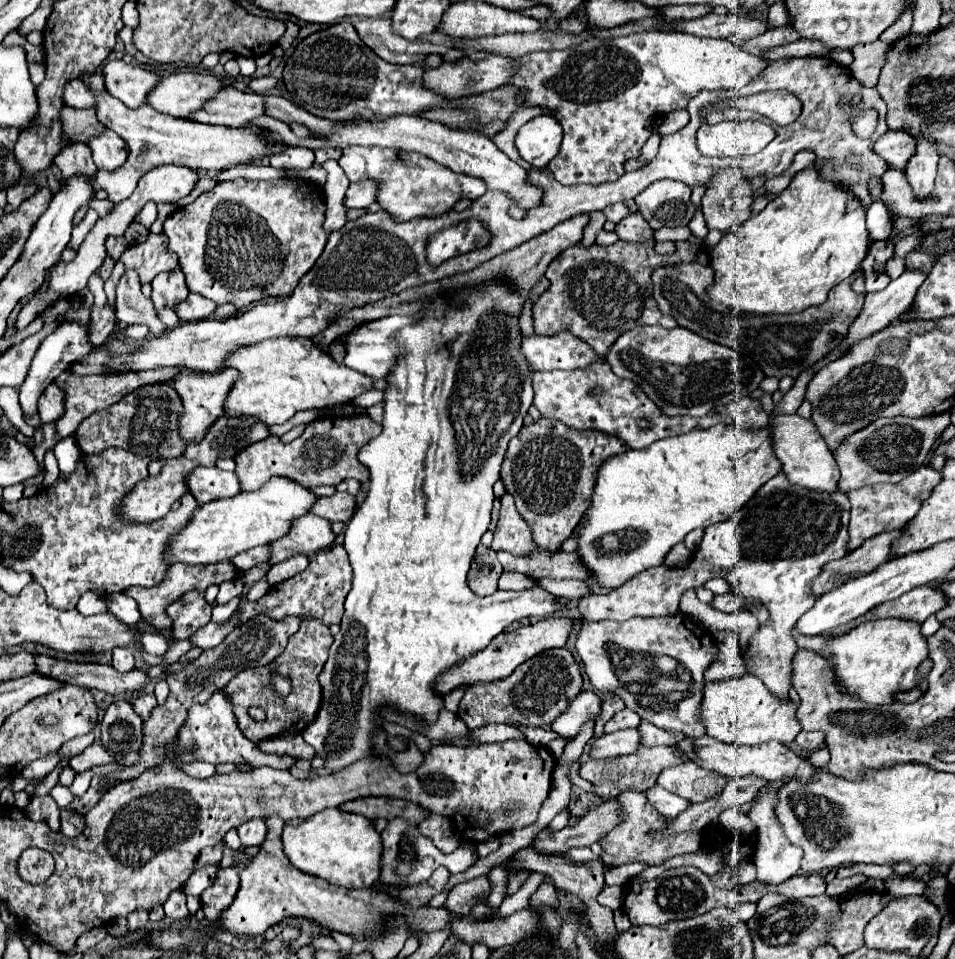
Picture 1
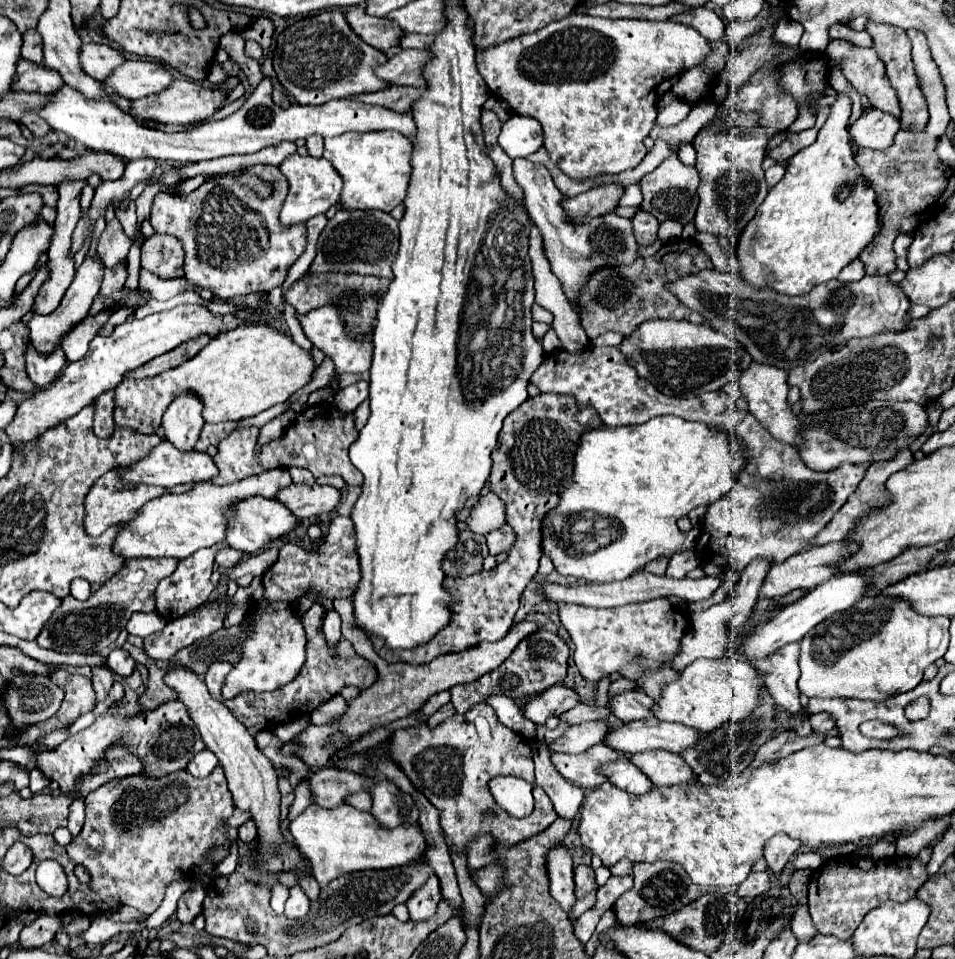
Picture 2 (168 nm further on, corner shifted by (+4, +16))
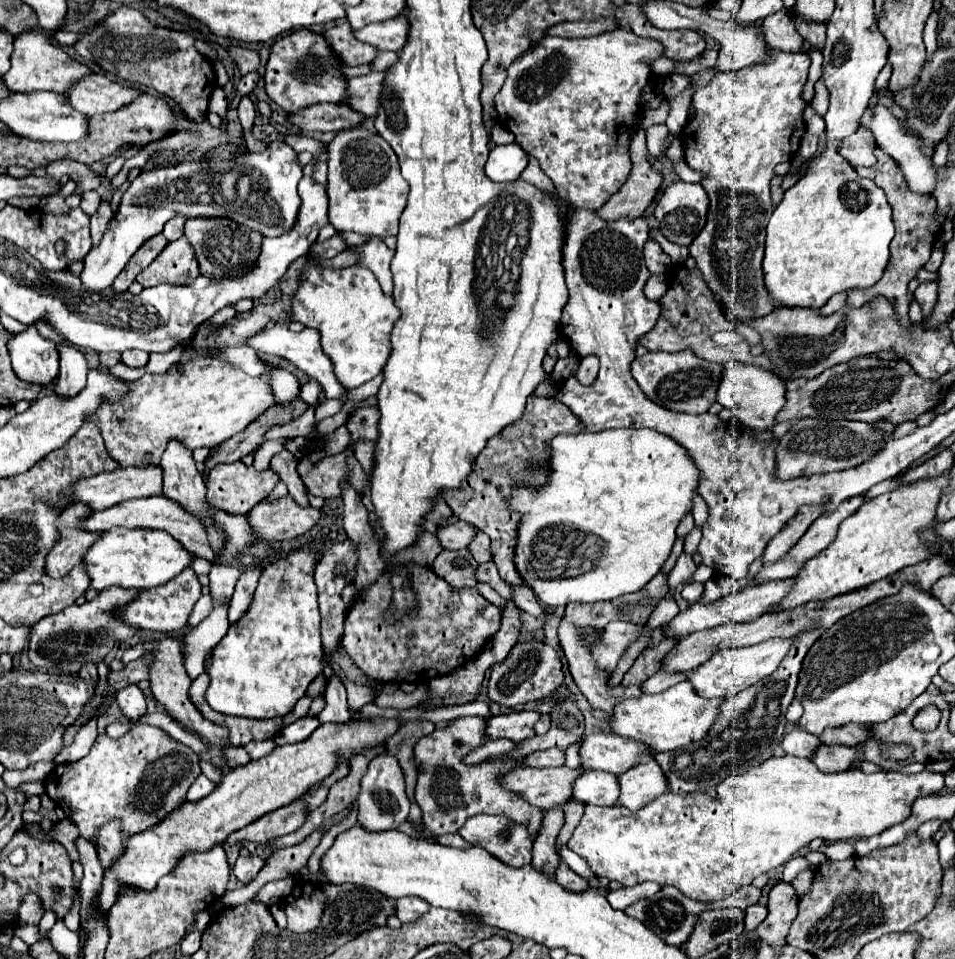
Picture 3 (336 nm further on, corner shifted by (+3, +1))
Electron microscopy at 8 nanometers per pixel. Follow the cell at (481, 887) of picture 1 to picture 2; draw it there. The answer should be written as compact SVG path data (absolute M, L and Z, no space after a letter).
M430 874L430 878L426 880L426 884L422 888L418 888L410 900L406 900L406 906L410 910L410 920L426 920L436 912L438 902L442 900L440 894L440 882L434 874Z

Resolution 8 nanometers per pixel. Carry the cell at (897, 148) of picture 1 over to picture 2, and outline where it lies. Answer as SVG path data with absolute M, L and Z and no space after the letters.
M866 110L860 114L860 118L850 126L850 136L856 142L856 146L864 146L870 150L886 150L894 134L900 130L900 120L894 116L880 112L880 110Z

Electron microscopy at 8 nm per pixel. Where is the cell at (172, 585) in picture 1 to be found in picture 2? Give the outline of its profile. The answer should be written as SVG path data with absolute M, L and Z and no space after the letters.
M162 558L162 560L126 560L124 568L116 572L110 580L106 580L98 590L92 592L88 600L76 600L74 596L66 596L56 608L54 616L42 626L36 642L40 648L56 650L56 652L78 652L78 654L98 654L106 650L120 632L126 628L126 622L134 612L154 612L154 588L158 582L170 572L174 572L178 560Z

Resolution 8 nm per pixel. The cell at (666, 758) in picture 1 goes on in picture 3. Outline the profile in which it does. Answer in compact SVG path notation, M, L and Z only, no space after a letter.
M517 765L505 775L503 785L515 793L521 793L531 805L551 809L565 805L573 797L573 783L583 775L583 767L555 767L555 769L533 769Z

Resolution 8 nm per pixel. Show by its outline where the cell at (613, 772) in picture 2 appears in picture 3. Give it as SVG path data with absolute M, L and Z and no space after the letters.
M585 771L573 783L573 797L585 805L617 805L619 777L605 771Z

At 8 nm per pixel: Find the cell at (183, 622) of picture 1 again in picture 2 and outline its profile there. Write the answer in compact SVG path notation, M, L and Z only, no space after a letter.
M224 542L216 544L216 546L210 546L210 548L202 548L198 552L194 552L194 556L190 556L190 560L180 560L178 562L178 568L168 576L164 578L156 590L154 590L154 598L156 598L156 612L166 620L166 622L172 622L176 618L182 618L186 616L186 612L190 610L196 610L198 606L202 606L208 596L212 594L214 590L214 584L210 582L210 574L212 574L212 562L214 562L214 556L218 550L222 548L228 548Z

